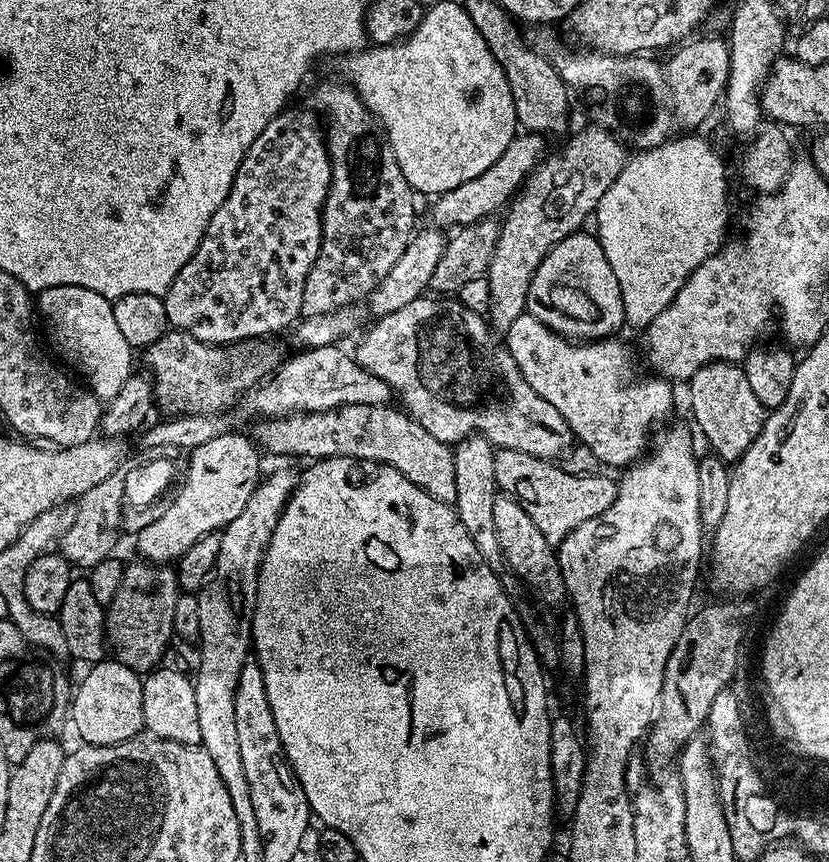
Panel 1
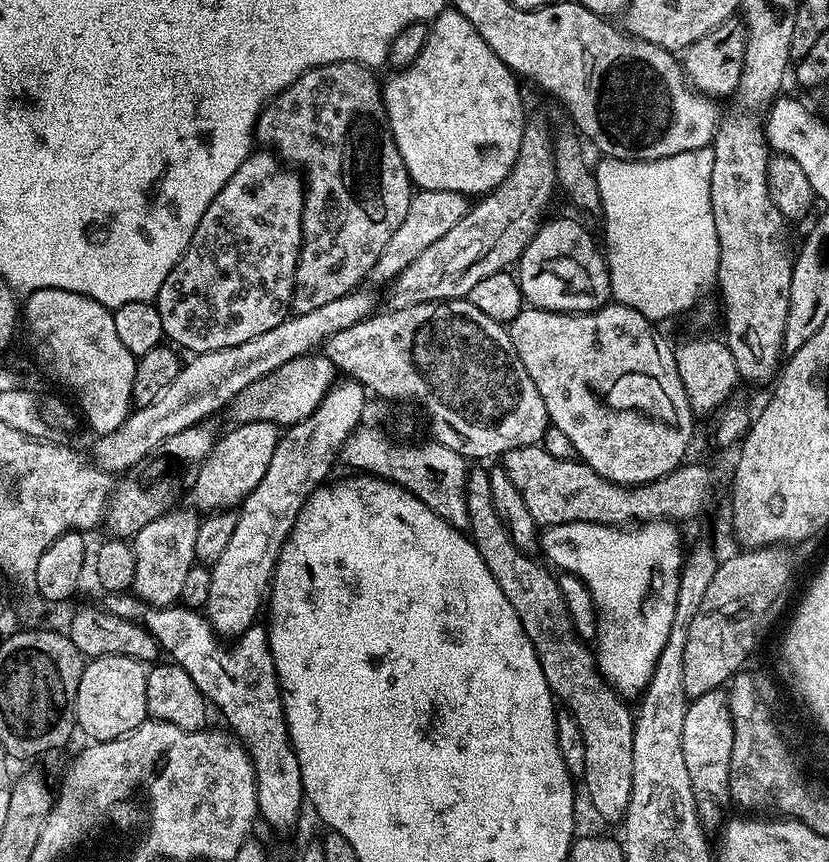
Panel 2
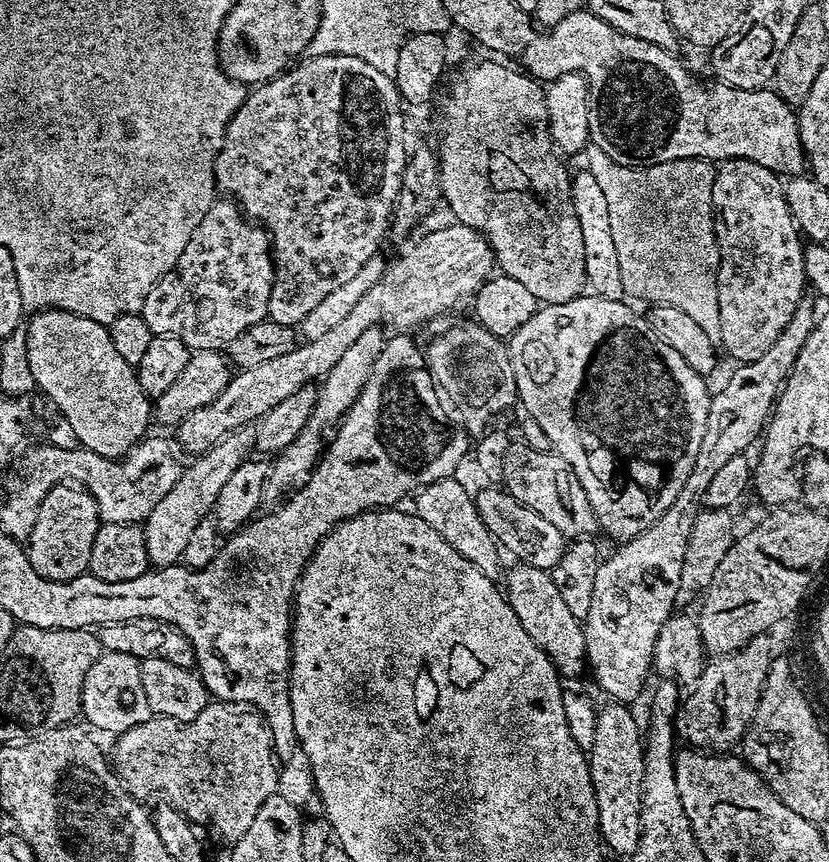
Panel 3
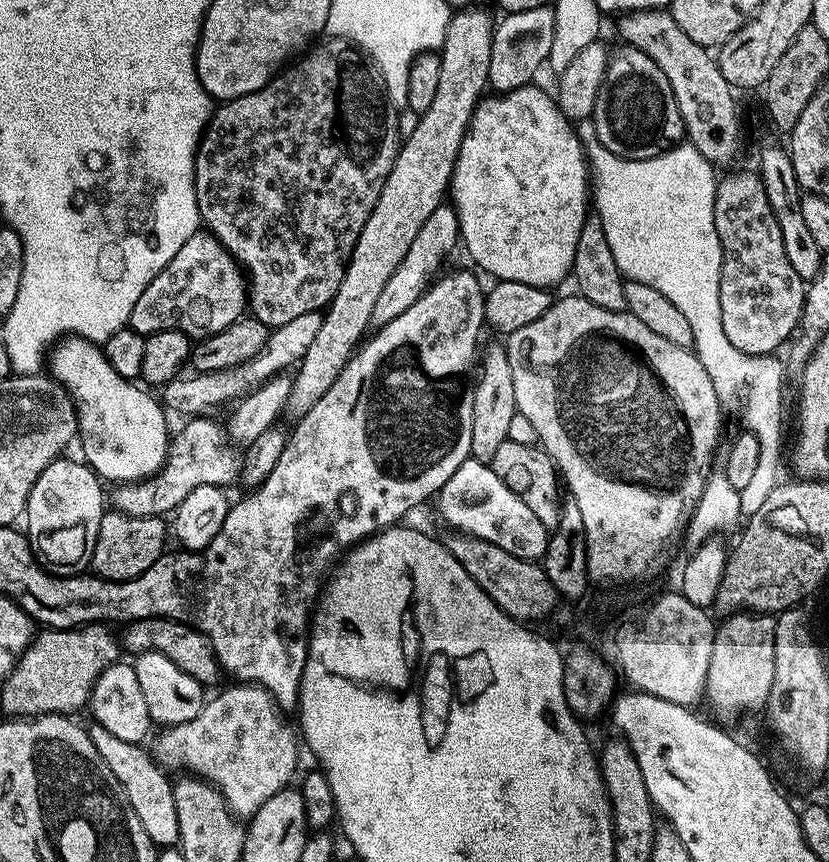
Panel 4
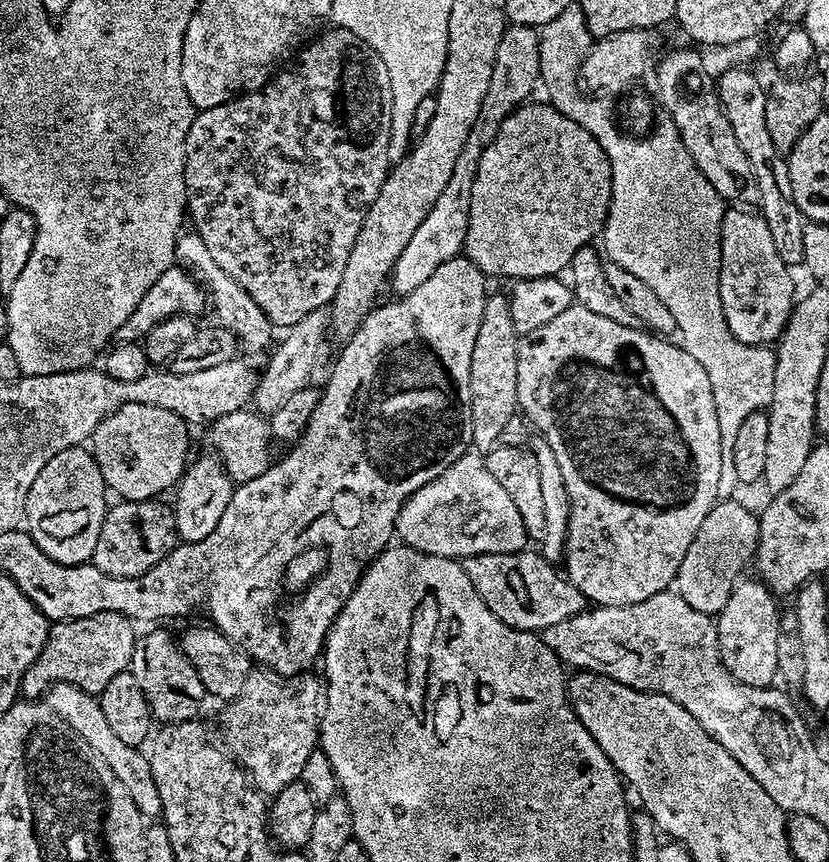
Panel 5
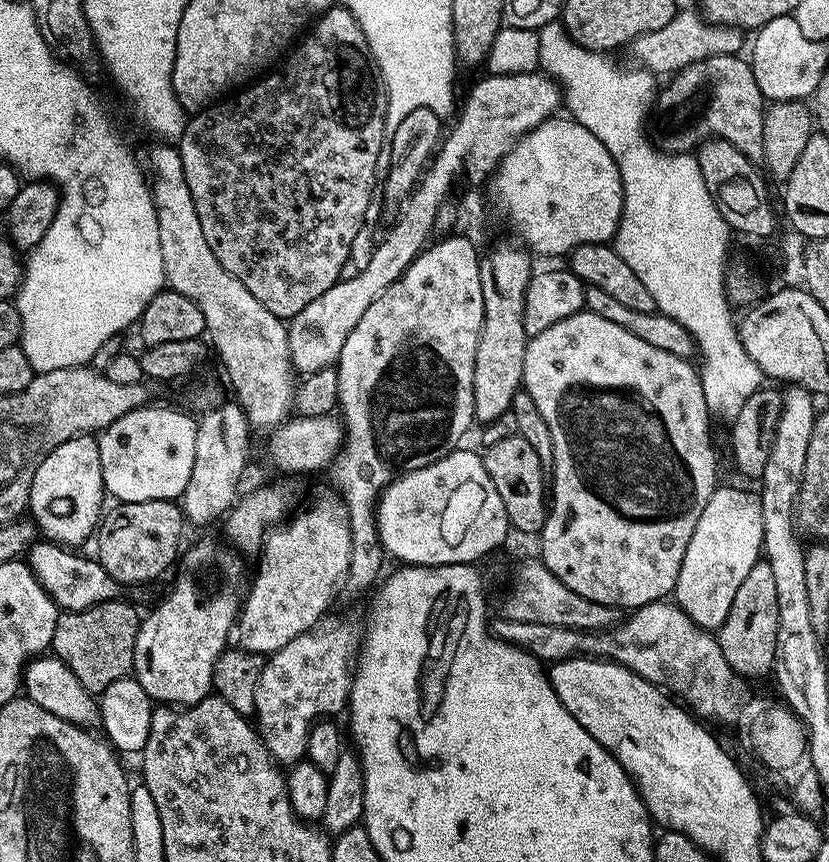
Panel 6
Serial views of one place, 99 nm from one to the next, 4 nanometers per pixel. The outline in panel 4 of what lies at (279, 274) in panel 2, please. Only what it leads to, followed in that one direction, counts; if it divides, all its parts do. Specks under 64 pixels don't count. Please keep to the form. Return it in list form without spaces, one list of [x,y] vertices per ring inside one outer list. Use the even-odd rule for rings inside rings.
[[[201,230],[186,238],[186,246],[182,246],[182,250],[178,250],[178,254],[170,258],[165,268],[152,277],[149,284],[144,285],[142,298],[138,298],[134,306],[128,310],[127,327],[134,329],[145,338],[153,336],[155,332],[174,330],[199,342],[205,340],[207,336],[226,330],[226,326],[238,322],[245,315],[248,307],[248,285],[241,265],[237,264],[235,256],[231,256],[220,245],[218,238],[214,238],[207,230]]]

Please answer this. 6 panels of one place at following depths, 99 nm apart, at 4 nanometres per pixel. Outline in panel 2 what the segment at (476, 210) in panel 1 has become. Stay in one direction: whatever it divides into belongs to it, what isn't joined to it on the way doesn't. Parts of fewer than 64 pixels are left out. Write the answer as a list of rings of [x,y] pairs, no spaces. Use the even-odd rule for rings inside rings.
[[[420,190],[415,193],[410,202],[410,210],[406,210],[406,218],[402,218],[402,226],[394,230],[394,238],[386,242],[386,250],[378,258],[378,262],[372,268],[371,279],[384,284],[395,281],[396,277],[426,250],[426,246],[434,246],[442,234],[447,234],[450,229],[468,212],[470,207],[469,197],[462,195],[461,192],[451,192],[450,190]]]

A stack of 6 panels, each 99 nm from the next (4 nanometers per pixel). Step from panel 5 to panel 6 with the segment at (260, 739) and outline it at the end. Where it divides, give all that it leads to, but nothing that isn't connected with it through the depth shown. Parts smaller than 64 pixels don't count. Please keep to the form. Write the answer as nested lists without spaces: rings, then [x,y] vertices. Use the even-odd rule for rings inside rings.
[[[325,615],[310,632],[303,632],[292,642],[286,642],[282,650],[271,653],[264,660],[260,681],[254,690],[254,727],[264,741],[268,753],[281,766],[291,766],[297,760],[305,759],[308,731],[317,718],[332,718],[335,717],[335,712],[345,711],[348,692],[352,689],[354,657],[358,652],[358,624],[344,616],[332,615]]]

